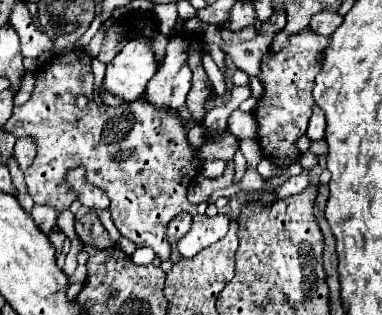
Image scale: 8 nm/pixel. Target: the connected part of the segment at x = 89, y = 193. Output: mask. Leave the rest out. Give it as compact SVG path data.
M86 171L82 173L68 173L66 177L66 183L72 187L72 191L76 193L76 199L82 203L82 205L88 205L88 207L108 207L110 201L108 197L100 191L100 189L94 189L94 185L90 185L84 177Z

